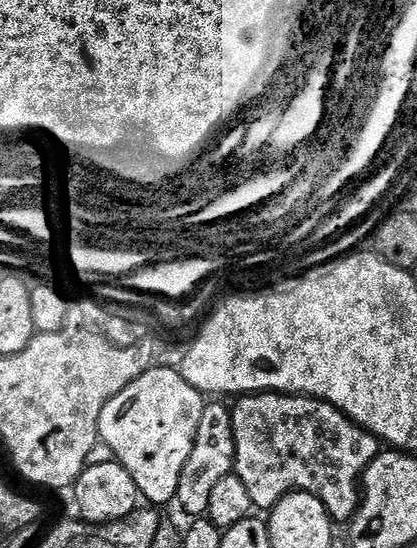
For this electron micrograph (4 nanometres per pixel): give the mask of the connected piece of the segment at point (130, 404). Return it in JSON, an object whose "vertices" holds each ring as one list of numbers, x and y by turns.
{"vertices":[[150,367,143,375,139,375,115,399,103,407,103,415,99,415,99,427,97,428,99,440,107,445,109,453,135,479,135,487,142,498,145,497,150,506,162,507,174,500,179,487,179,479,183,473,183,467,191,456,192,448,196,443,196,428,199,427,199,419,202,418,206,398,191,383,187,383,185,376,176,368,157,369]]}

